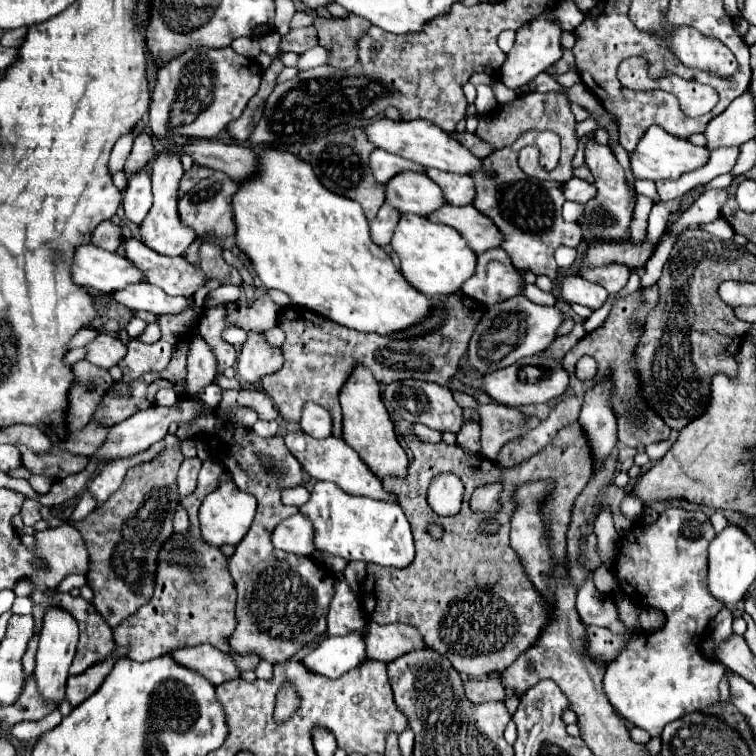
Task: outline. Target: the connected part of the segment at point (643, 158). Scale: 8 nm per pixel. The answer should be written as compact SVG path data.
M650 126L644 136L640 138L638 146L634 148L634 152L630 152L630 168L634 178L644 178L644 180L662 180L662 178L678 178L684 172L696 170L698 166L706 164L708 160L708 150L702 146L694 146L688 140L682 138L674 138L672 134L666 134L660 126Z

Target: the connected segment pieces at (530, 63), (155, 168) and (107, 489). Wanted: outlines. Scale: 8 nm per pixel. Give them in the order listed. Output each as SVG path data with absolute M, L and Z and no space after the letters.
M550 12L534 18L532 22L524 24L518 32L516 32L516 44L510 50L510 54L506 56L502 68L500 68L500 82L510 88L510 90L520 90L524 88L530 80L534 80L540 72L544 72L550 64L558 62L562 56L562 46L560 46L560 28L552 22Z
M170 148L170 150L162 150L158 154L158 158L152 162L152 194L154 194L154 206L150 208L148 216L144 218L144 222L140 224L140 236L142 242L152 248L158 254L164 256L182 256L184 250L194 242L194 232L186 226L180 224L178 220L178 182L182 178L184 170L180 164L180 152Z
M162 442L150 446L148 450L144 452L138 452L134 456L128 456L128 458L116 458L116 460L110 460L106 462L98 476L92 480L92 484L88 486L88 492L94 496L96 500L96 508L100 508L122 484L122 478L126 474L126 470L134 464L140 464L140 462L146 462L150 458L154 458L154 454L158 454L158 450L162 450Z

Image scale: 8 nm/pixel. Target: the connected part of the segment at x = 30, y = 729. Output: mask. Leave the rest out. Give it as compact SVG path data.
M56 712L56 714L50 714L48 718L42 718L42 720L38 720L38 722L20 722L18 726L14 726L14 730L12 730L12 736L14 738L18 738L18 740L36 740L42 732L46 732L46 730L50 730L52 726L56 726L58 722L60 722L60 714Z

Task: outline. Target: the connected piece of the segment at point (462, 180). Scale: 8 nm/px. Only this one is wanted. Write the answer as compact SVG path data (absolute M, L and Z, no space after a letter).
M426 168L426 174L442 188L446 202L454 206L472 204L474 198L474 184L472 178L466 174L454 174L454 172L442 172L434 168Z

